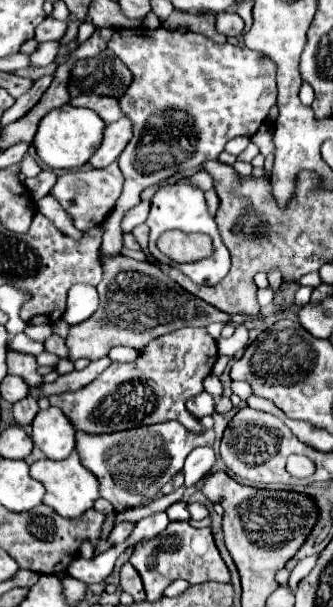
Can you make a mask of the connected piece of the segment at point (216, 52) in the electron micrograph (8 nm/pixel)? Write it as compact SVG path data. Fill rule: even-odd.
M122 28L114 30L110 38L110 50L128 66L132 72L132 84L120 100L124 114L134 122L134 138L130 146L120 154L118 164L124 174L124 190L116 202L112 214L104 220L106 232L98 250L100 262L104 258L118 256L122 250L120 220L140 202L140 192L146 186L160 184L176 172L192 170L202 166L210 158L218 158L226 142L236 136L254 136L266 120L270 108L276 104L276 64L262 52L236 48L232 44L216 44L208 36L194 32L172 32L166 28L144 30L144 28Z

